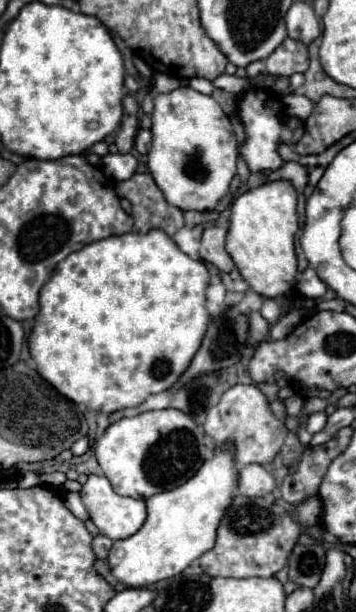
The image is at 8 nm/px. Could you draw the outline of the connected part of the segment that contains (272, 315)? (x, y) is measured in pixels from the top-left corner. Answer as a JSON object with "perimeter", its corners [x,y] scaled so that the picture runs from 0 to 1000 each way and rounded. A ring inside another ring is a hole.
{"perimeter":[[[739,489],[739,498],[728,505],[728,511],[767,531],[789,521],[789,508],[784,508],[784,498],[772,489]]]}

